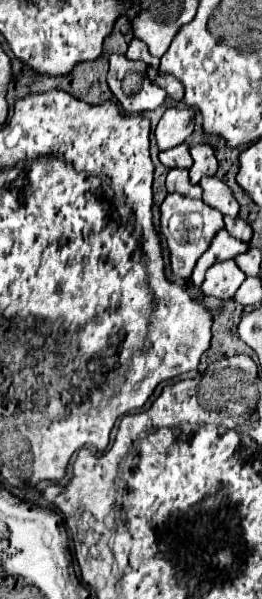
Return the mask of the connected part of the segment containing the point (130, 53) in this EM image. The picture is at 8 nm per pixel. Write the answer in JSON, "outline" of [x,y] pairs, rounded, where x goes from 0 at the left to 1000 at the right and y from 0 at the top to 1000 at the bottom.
{"outline":[[[531,63],[500,67],[500,73],[492,73],[485,87],[477,87],[477,97],[492,97],[492,100],[546,100],[561,110],[584,110],[584,114],[607,110],[607,97],[576,93],[561,77],[553,77],[553,70],[531,67]]]}

